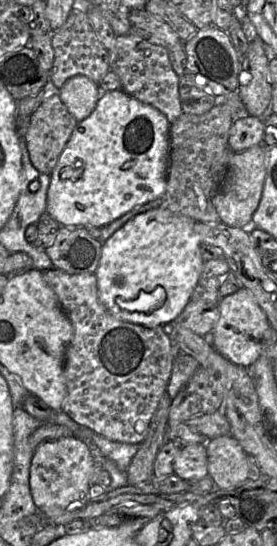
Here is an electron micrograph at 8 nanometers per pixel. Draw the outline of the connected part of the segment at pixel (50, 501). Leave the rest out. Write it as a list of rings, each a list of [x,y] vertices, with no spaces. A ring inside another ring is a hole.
[[[63,437],[39,445],[30,466],[30,491],[37,510],[41,513],[45,509],[72,510],[86,505],[94,462],[88,446],[78,437]]]

